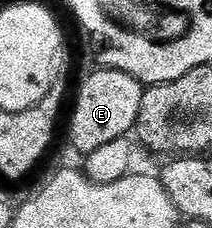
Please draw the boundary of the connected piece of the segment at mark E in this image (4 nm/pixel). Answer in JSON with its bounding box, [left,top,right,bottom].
[71,68,144,156]

